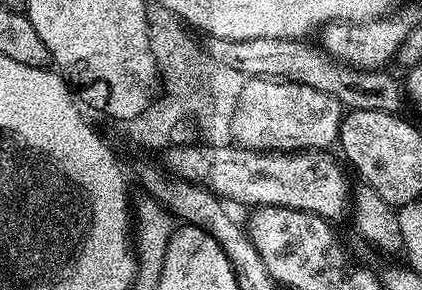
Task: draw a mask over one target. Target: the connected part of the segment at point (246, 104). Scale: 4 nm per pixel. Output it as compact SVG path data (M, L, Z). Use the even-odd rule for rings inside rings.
M249 78L241 88L240 100L230 111L233 139L245 150L298 152L327 150L339 140L344 106L309 84L273 78Z

